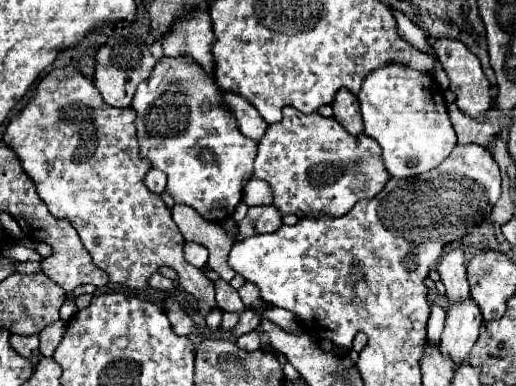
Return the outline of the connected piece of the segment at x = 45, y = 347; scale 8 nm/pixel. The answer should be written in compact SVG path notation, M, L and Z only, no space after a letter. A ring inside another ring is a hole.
M64 320L54 322L54 326L46 326L46 330L42 330L42 334L40 334L40 354L42 356L52 356L56 346L60 344L64 332L66 332L66 322Z

